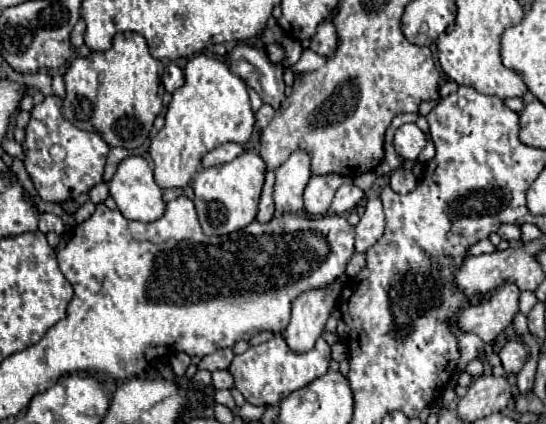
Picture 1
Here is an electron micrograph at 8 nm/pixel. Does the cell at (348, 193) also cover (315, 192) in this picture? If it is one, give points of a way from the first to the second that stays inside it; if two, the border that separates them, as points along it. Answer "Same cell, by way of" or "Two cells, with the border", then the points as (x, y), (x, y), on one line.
Two cells, with the border (330, 213), (331, 204), (335, 192), (337, 192), (337, 190), (343, 184), (346, 184), (348, 181), (351, 180)

